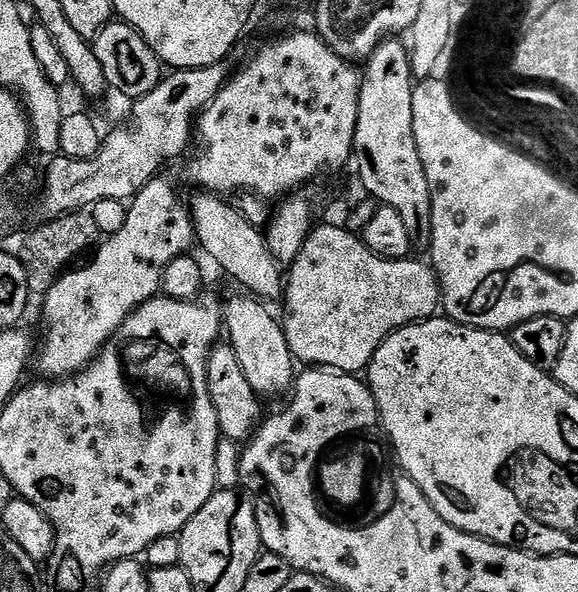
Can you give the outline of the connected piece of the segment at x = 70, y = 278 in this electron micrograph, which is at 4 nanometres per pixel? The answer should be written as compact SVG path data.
M157 177L151 179L141 191L135 195L131 200L130 206L128 208L128 216L126 217L126 225L122 225L122 229L118 229L118 233L107 236L99 244L98 250L100 252L96 255L96 260L93 263L88 263L85 267L77 266L75 269L77 271L69 270L67 273L60 276L56 280L55 285L48 290L48 292L43 296L44 299L44 323L48 326L48 336L44 339L44 348L39 348L38 351L38 363L40 359L40 371L41 376L47 377L49 380L55 381L57 379L65 378L69 375L75 375L77 371L83 371L88 364L93 363L96 359L98 352L111 341L113 333L120 328L124 322L126 322L131 316L132 312L136 308L141 307L148 299L157 298L158 292L160 291L160 282L162 281L162 273L166 269L166 265L170 265L170 261L174 261L179 257L179 255L189 254L194 247L194 240L196 238L196 231L192 228L192 213L191 210L186 206L185 200L184 203L182 200L176 196L176 191L172 188L172 183L168 179L163 179L163 177Z

